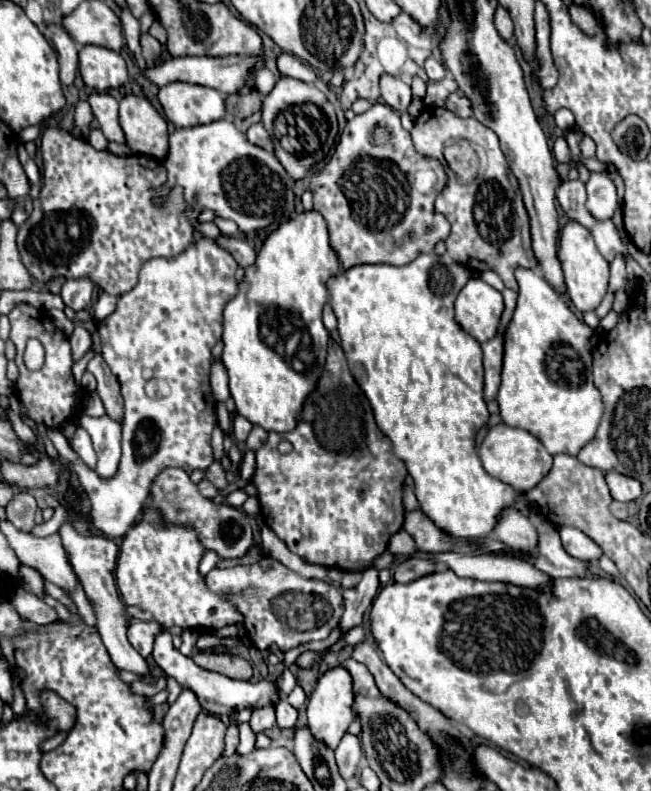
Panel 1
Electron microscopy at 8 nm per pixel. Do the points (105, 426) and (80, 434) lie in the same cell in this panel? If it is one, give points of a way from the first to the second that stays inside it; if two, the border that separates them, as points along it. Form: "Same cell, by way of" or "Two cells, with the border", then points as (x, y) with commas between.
Two cells, with the border (78, 426), (83, 427), (91, 436), (93, 447), (98, 457), (97, 466), (94, 471)

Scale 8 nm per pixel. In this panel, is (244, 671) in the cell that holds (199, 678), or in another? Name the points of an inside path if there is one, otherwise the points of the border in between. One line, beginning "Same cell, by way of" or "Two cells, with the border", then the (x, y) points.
Two cells, with the border (192, 656), (193, 661), (201, 669), (220, 673), (225, 677), (229, 677), (229, 679), (251, 681)

